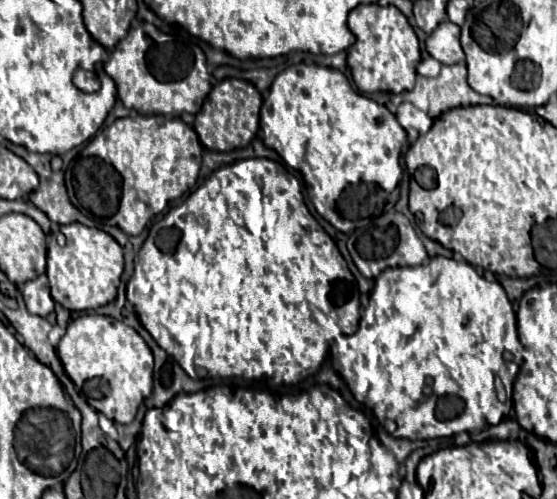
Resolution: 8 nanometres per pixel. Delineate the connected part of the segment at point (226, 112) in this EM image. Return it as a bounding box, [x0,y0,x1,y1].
[194,79,262,151]

